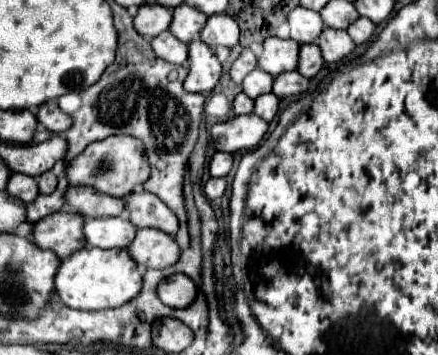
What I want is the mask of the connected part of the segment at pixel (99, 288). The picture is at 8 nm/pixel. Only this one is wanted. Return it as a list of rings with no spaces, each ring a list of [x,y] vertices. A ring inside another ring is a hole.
[[[83,247],[63,259],[55,275],[55,293],[71,309],[101,311],[127,303],[141,291],[141,273],[127,249]]]

